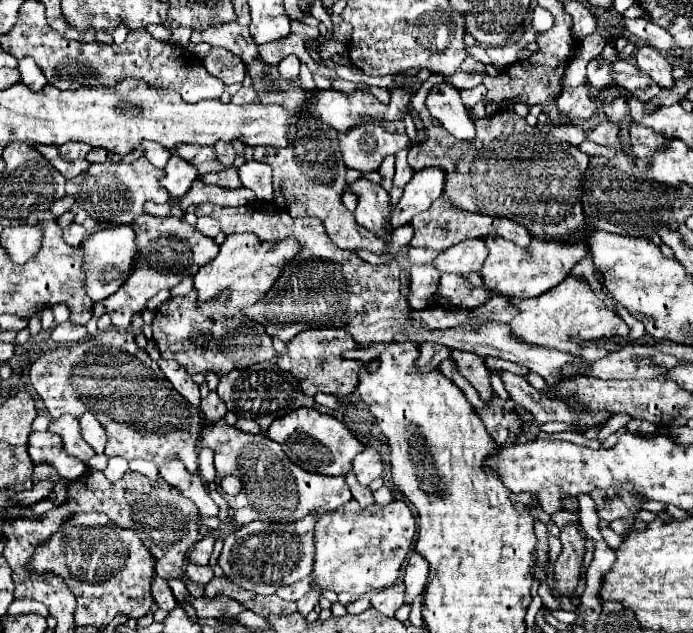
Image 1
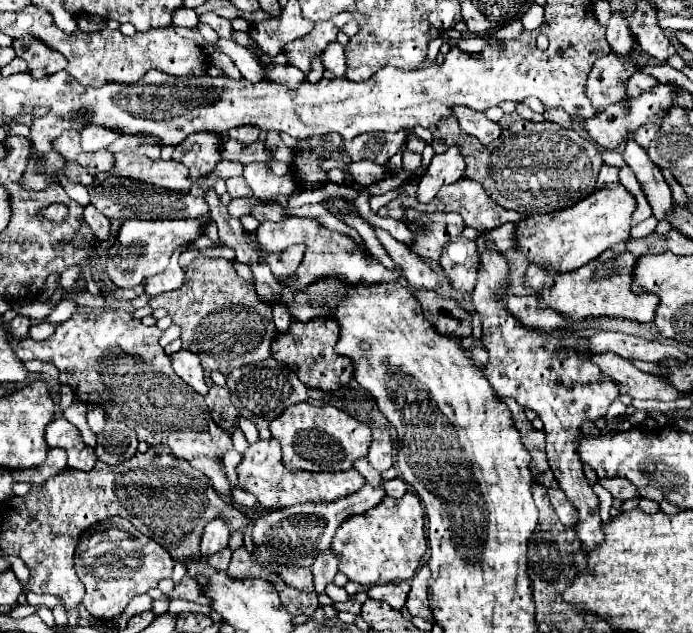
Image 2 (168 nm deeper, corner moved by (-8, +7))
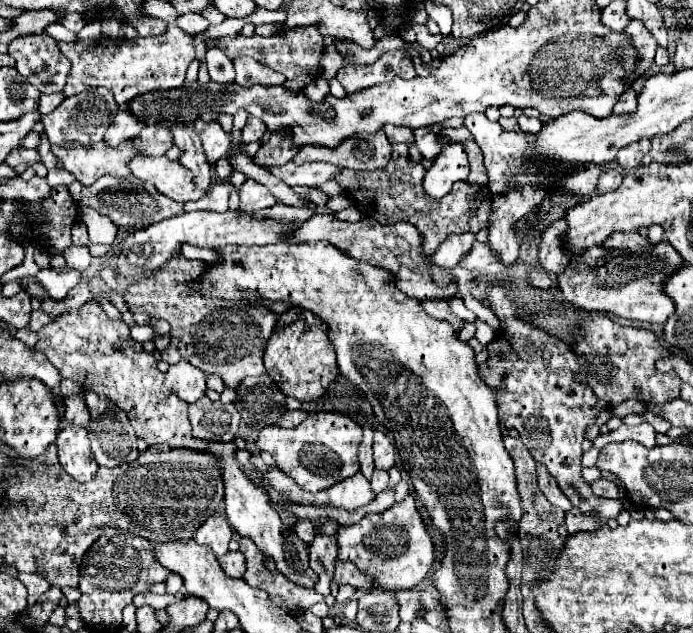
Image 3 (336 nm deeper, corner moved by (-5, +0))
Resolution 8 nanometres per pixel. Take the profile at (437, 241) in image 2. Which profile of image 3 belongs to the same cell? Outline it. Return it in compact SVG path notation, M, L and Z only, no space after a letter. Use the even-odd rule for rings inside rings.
M475 234L449 236L445 240L445 244L441 244L441 248L437 248L437 252L433 254L433 262L437 266L443 266L443 268L455 268L459 264L459 260L469 254L475 240L477 240Z

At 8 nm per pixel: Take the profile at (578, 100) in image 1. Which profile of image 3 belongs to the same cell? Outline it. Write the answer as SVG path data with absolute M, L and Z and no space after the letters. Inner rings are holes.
M631 20L625 30L627 30L627 34L633 36L633 46L635 46L637 52L639 52L637 68L635 68L635 72L631 74L631 80L637 80L639 76L643 76L643 74L651 68L653 56L655 56L655 50L657 50L657 40L655 40L653 34L643 26L641 20Z

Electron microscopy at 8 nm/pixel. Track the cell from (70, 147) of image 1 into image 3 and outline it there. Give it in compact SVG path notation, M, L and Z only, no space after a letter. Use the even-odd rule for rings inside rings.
M121 106L119 112L117 112L117 116L115 116L115 120L113 120L113 124L109 126L109 130L107 130L107 134L105 134L105 140L109 140L109 144L117 146L117 144L121 144L121 142L137 136L143 126L145 126L145 124L143 124L141 120L137 120L137 118L129 112L127 106Z

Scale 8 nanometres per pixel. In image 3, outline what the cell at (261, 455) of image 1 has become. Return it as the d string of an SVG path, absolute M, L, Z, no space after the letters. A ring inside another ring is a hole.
M357 472L349 480L343 480L341 484L335 484L331 488L331 498L335 500L335 508L355 510L361 506L367 506L375 500L375 492L371 490L371 482Z

